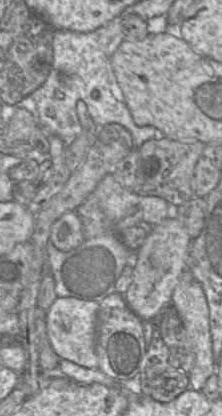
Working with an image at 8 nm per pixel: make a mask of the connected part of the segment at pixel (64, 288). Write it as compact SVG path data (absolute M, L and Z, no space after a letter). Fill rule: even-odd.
M112 174L105 175L92 194L75 210L83 223L83 242L77 248L69 252L60 251L50 241L47 244L47 269L49 269L55 280L57 297L73 297L100 302L108 295L117 293L115 285L124 268L128 265L135 267L138 260L137 253L132 252L122 243L118 233L129 227L138 226L140 222L147 222L156 226L164 219L172 216L172 207L174 206L170 206L170 204L161 197L138 195L122 187ZM93 199L97 205L91 203Z

